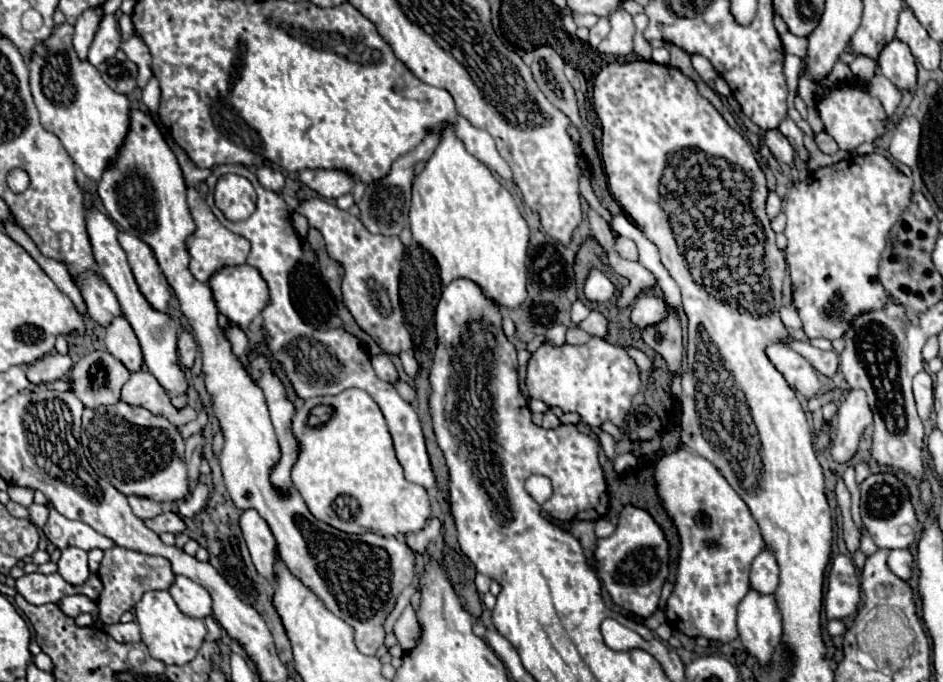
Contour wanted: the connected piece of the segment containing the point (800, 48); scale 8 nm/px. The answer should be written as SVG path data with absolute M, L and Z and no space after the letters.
M787 32L781 36L781 42L785 48L785 54L795 54L803 60L807 58L807 40L805 38L799 38L799 36L793 36L791 32Z

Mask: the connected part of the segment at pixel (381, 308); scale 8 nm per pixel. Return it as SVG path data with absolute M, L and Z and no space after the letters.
M323 198L305 200L299 206L299 212L307 216L309 226L317 228L323 234L327 242L327 254L343 266L343 304L347 306L359 328L375 336L375 342L383 350L383 354L371 358L373 368L381 380L393 384L397 380L397 370L391 362L391 356L401 354L405 348L413 348L411 332L403 322L403 310L399 304L399 268L405 246L397 236L377 236L365 232L365 228L361 228L361 222L353 214L337 208L333 202Z

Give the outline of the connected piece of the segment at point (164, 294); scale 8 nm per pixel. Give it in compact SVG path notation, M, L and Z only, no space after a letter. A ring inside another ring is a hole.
M119 232L119 244L127 254L127 262L133 270L133 276L137 280L141 294L147 298L151 308L165 312L171 298L171 288L151 248L143 240L137 240L137 236L127 232Z

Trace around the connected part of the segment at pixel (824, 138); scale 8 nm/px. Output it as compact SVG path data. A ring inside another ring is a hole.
M827 132L817 134L817 136L815 136L815 144L817 144L817 146L819 146L819 150L821 150L821 152L825 152L825 154L835 154L835 152L839 150L837 142L835 142Z

